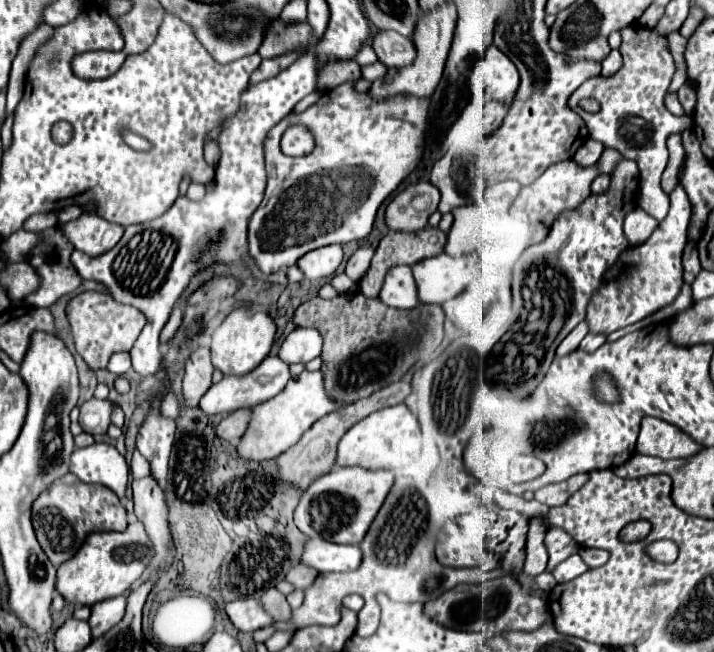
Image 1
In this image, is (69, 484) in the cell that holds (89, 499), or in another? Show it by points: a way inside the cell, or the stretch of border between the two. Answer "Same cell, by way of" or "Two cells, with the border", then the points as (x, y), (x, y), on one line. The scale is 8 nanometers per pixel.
Same cell, by way of (77, 500)

